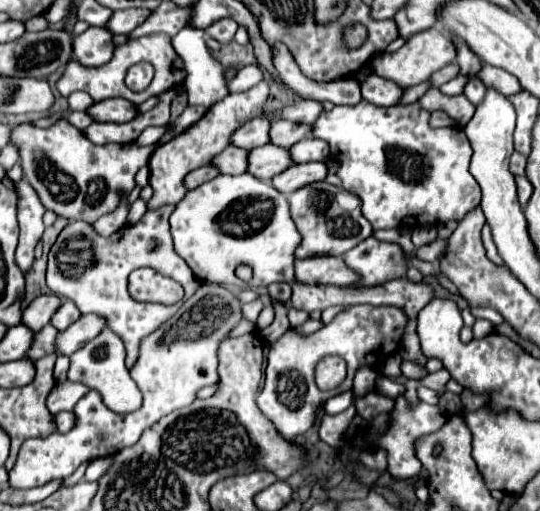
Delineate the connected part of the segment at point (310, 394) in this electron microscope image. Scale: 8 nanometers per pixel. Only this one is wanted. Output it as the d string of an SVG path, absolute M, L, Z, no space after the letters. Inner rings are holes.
M353 305L347 307L343 313L337 313L329 325L325 325L323 329L319 329L309 337L299 337L295 331L287 331L281 339L277 339L269 347L265 387L257 397L259 409L263 411L265 417L269 417L275 423L275 427L287 439L293 439L313 427L319 407L331 397L331 393L341 393L341 395L335 395L325 403L325 413L337 415L345 411L353 403L351 389L357 369L367 365L367 355L377 353L377 365L383 365L383 361L391 353L397 353L401 347L401 339L405 335L407 321L409 321L407 313L393 305L381 305L381 307ZM327 355L339 355L347 361L347 379L339 389L323 393L315 385L315 367Z

